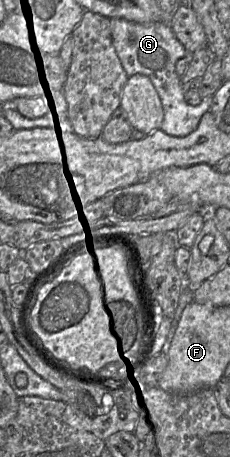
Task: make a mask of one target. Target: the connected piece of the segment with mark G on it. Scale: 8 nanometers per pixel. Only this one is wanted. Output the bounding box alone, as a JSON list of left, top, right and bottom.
[112,18,213,136]

